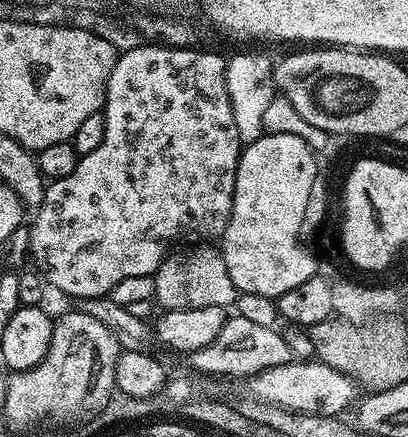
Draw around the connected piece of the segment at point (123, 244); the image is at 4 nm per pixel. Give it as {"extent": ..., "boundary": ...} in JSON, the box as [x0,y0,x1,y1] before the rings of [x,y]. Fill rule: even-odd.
{"extent":[29,45,242,298],"boundary":[[[162,45],[144,46],[121,53],[117,57],[108,81],[108,91],[102,111],[106,120],[106,136],[102,144],[98,144],[94,152],[83,155],[78,168],[74,168],[70,176],[62,176],[62,180],[47,183],[44,202],[35,211],[36,219],[30,222],[32,233],[29,242],[30,254],[32,258],[36,257],[35,265],[49,287],[57,286],[62,293],[69,294],[72,298],[100,298],[103,294],[105,297],[111,295],[114,284],[119,284],[129,276],[155,275],[157,268],[179,243],[176,242],[179,238],[189,238],[187,240],[189,243],[196,244],[201,240],[216,240],[223,235],[232,215],[236,169],[240,163],[242,143],[238,136],[238,124],[234,124],[234,108],[230,108],[230,96],[226,88],[228,64],[225,55],[211,54],[208,50],[198,49],[172,49]]]}

